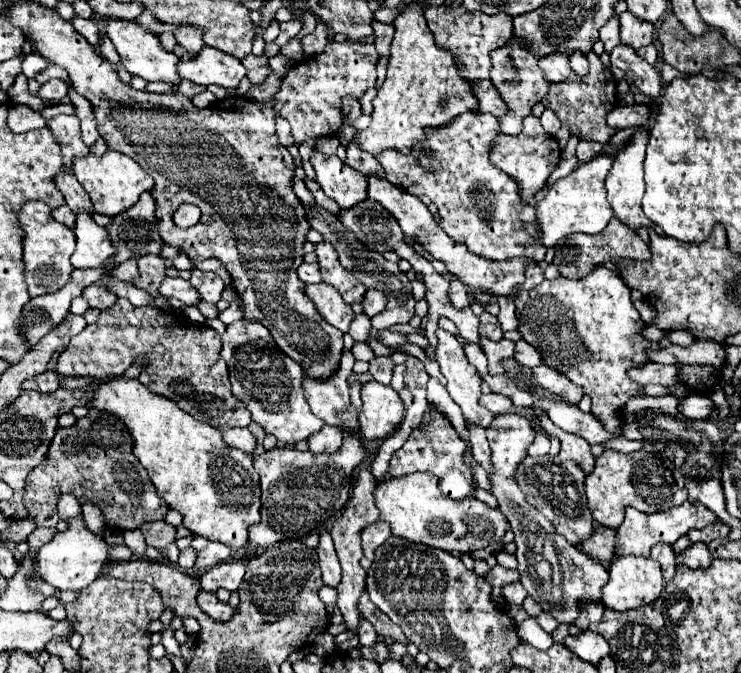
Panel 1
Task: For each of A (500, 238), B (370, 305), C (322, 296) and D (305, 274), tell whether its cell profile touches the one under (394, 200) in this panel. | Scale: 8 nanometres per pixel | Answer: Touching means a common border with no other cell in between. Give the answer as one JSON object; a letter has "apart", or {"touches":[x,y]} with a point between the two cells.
{"A":{"touches":[476,253]},"B":"apart","C":"apart","D":"apart"}

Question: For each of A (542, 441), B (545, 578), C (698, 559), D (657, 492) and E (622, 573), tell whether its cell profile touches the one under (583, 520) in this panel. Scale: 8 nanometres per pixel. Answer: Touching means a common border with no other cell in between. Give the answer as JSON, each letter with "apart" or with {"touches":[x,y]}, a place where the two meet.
{"A":{"touches":[538,455]},"B":{"touches":[539,510]},"C":"apart","D":{"touches":[587,502]},"E":"apart"}

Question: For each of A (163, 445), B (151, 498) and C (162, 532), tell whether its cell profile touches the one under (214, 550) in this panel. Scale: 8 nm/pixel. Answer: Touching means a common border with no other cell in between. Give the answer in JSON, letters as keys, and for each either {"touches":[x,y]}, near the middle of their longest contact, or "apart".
{"A":{"touches":[223,543]},"B":"apart","C":"apart"}

